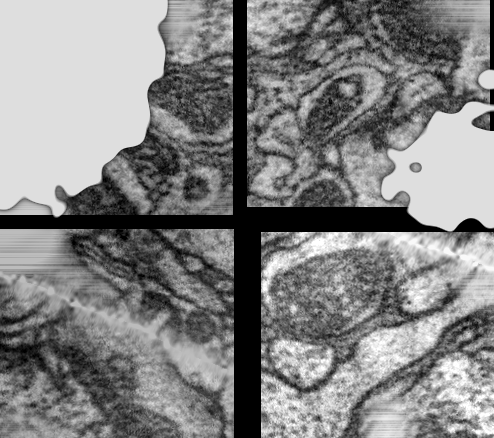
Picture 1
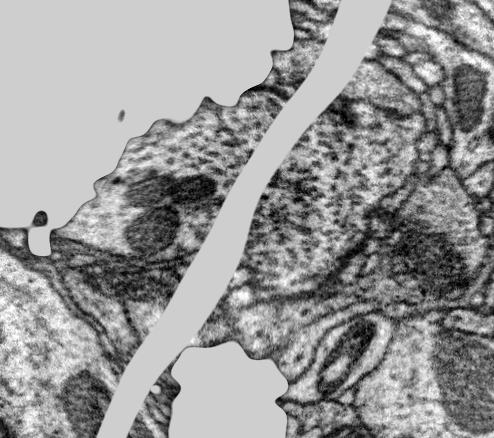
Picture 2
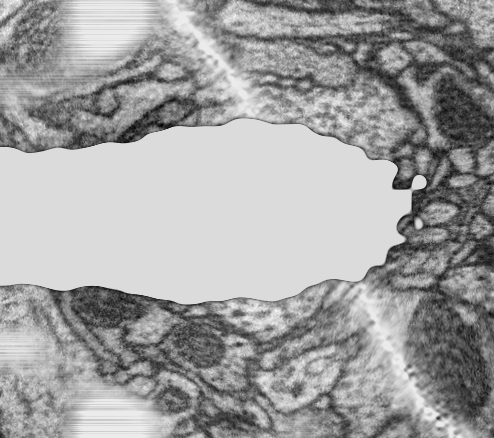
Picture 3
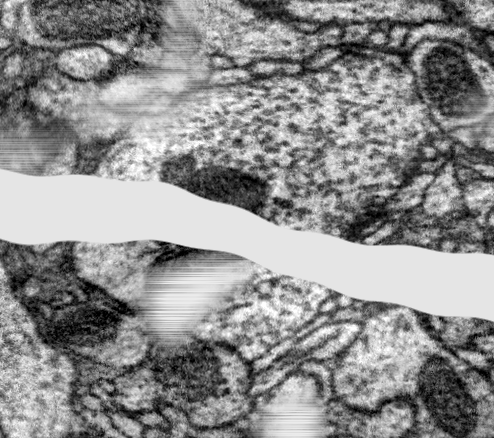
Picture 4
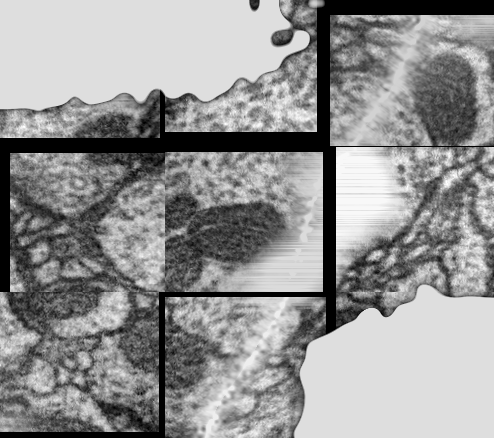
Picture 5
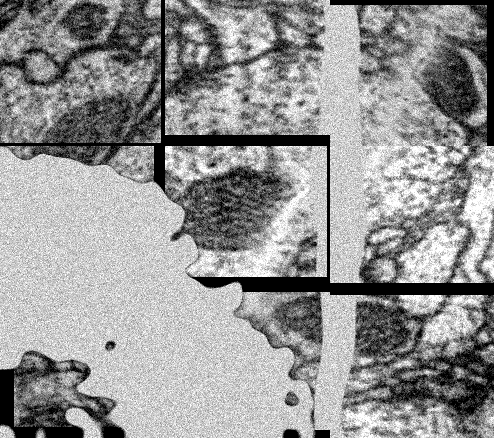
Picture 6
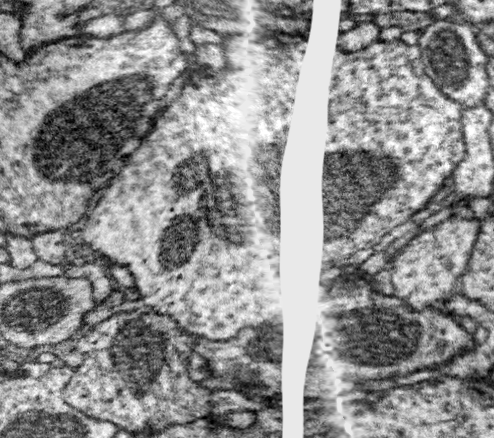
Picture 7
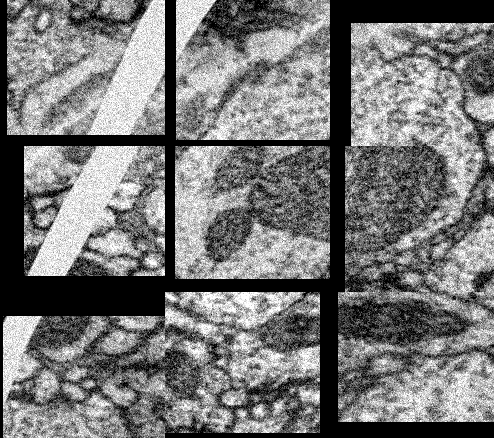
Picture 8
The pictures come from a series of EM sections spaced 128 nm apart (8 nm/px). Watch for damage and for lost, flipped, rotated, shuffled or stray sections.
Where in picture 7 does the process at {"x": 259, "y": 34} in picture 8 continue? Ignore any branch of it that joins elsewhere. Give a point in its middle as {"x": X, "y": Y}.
{"x": 199, "y": 35}

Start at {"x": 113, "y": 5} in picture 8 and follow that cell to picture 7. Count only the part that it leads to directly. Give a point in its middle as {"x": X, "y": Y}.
{"x": 107, "y": 25}

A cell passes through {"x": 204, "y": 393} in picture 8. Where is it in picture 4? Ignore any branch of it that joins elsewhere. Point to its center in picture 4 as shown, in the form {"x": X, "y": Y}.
{"x": 212, "y": 386}

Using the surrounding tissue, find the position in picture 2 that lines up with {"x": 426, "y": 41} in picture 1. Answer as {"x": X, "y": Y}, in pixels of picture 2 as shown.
{"x": 449, "y": 284}

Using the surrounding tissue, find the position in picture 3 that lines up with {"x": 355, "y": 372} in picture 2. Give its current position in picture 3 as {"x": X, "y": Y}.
{"x": 333, "y": 381}

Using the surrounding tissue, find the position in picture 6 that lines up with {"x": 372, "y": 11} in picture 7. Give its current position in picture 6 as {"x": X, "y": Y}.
{"x": 373, "y": 32}

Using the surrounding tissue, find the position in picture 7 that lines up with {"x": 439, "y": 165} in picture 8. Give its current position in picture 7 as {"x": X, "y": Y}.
{"x": 417, "y": 158}

